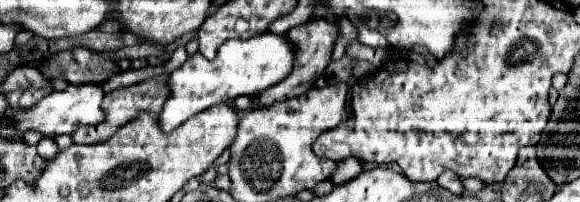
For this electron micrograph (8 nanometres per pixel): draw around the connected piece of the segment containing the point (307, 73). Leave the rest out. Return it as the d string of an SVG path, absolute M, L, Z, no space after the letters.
M310 20L292 28L286 36L288 40L292 40L292 44L296 44L296 64L292 66L292 72L284 78L284 82L274 84L272 88L268 88L268 92L256 94L252 108L260 108L260 104L274 104L276 100L288 100L288 96L302 96L304 92L308 92L308 88L314 86L316 78L324 72L330 62L330 52L338 36L338 26L328 20Z

